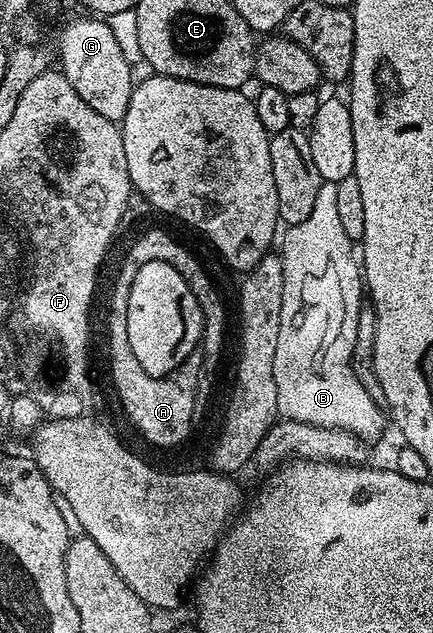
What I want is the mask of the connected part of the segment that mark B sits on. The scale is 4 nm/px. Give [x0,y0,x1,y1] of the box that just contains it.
[274,183,386,443]

